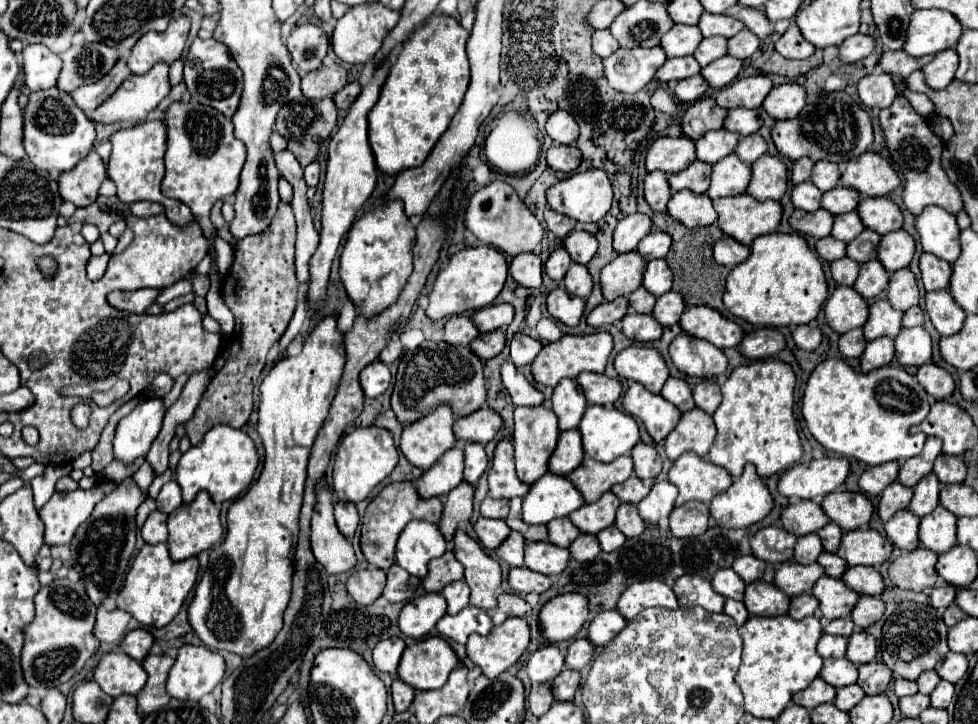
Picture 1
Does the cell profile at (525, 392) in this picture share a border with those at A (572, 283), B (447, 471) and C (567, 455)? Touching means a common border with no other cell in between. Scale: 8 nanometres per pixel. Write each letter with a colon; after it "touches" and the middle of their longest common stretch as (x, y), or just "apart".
A: apart
B: apart
C: apart

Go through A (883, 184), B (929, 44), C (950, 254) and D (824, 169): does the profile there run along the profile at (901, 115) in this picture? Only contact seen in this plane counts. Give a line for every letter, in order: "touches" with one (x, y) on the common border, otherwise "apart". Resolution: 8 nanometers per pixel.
A: touches (899, 173)
B: apart
C: touches (936, 206)
D: apart

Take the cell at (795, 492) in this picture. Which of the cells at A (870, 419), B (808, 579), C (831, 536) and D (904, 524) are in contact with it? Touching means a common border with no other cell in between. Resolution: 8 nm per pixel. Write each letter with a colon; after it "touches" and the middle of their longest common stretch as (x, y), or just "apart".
A: touches (841, 456)
B: apart
C: apart
D: apart

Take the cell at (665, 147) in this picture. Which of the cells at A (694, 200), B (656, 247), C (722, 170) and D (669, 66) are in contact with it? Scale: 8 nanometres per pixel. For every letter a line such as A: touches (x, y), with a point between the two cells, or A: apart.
A: apart
B: apart
C: apart
D: apart

